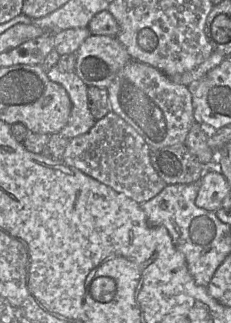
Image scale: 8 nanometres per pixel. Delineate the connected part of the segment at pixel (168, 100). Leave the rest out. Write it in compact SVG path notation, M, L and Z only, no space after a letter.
M130 60L107 88L111 110L132 126L150 149L184 144L195 122L192 93L148 64Z

